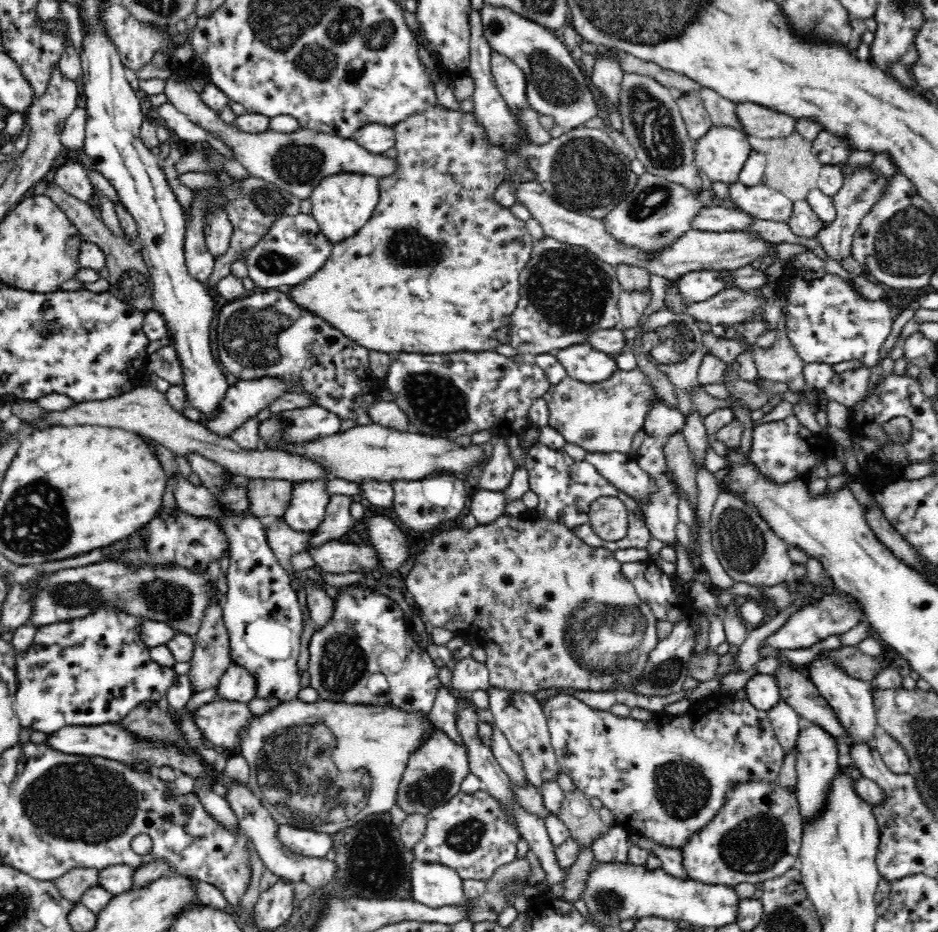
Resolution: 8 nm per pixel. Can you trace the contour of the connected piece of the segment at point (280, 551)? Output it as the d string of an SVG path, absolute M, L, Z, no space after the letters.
M284 518L279 519L283 522L280 525L274 524L267 532L267 538L279 563L285 568L288 574L292 576L296 571L292 569L292 565L290 565L290 556L302 552L305 544L308 543L313 533L294 532L286 526Z

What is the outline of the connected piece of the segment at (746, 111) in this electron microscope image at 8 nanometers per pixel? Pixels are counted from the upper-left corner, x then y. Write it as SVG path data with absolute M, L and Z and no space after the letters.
M737 104L737 114L748 135L763 139L790 136L797 131L797 119L784 112L775 112L762 104Z

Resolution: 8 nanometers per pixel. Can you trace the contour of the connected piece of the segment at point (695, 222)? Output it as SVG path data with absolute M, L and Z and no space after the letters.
M722 206L700 207L690 219L689 228L708 232L742 231L753 217L744 210L726 210Z

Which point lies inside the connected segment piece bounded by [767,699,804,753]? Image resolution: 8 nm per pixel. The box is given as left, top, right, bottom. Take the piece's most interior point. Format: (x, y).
(786, 722)

